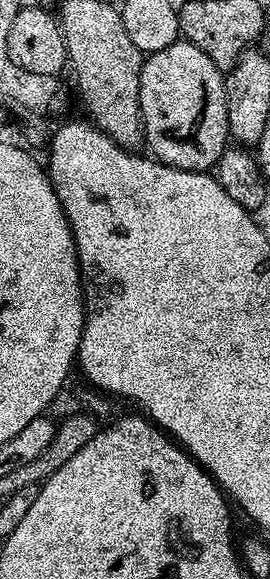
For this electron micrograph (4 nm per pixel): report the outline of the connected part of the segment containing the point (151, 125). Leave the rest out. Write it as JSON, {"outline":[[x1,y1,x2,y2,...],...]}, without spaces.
{"outline":[[177,41,166,45,166,49,158,49,154,54,147,56,140,64,140,112,144,118,144,138,146,147,149,152,159,162,165,163,168,167,177,167,183,171,202,171,211,172,215,168,216,163,222,157,224,148,229,146,230,136,228,134,228,110,226,109,226,89,224,88,225,72,221,71,218,65,214,65,214,61,210,61,210,57,206,57,206,53,202,53,202,49,198,49,198,45,187,41]]}

